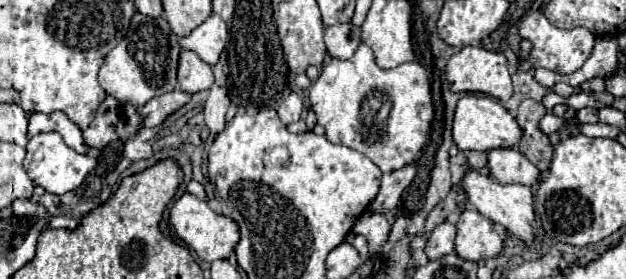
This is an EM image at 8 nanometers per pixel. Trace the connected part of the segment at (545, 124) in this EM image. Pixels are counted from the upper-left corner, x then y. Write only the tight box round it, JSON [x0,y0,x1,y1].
[539,111,565,135]

